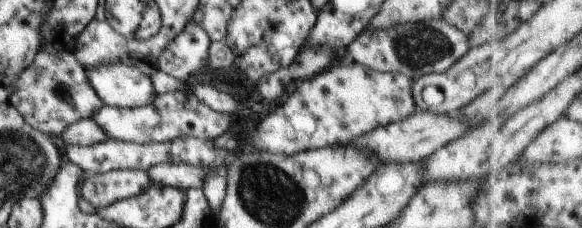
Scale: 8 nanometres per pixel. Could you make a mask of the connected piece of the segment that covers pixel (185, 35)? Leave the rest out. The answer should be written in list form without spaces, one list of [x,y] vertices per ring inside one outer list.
[[[191,21],[162,49],[156,69],[183,82],[204,71],[211,40],[205,30]]]

